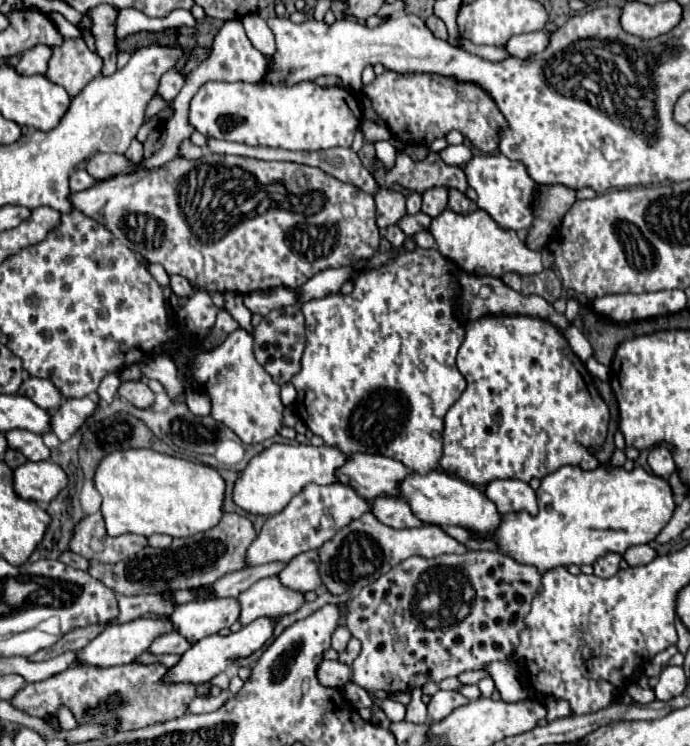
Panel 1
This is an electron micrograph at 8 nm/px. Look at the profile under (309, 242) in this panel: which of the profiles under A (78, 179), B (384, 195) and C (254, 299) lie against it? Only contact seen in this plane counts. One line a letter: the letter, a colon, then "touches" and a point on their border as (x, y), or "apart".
A: touches (85, 188)
B: touches (376, 214)
C: touches (269, 288)

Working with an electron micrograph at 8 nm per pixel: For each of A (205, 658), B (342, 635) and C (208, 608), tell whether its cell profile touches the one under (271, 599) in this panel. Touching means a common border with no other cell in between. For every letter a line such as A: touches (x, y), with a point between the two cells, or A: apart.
A: touches (258, 617)
B: apart
C: touches (239, 608)

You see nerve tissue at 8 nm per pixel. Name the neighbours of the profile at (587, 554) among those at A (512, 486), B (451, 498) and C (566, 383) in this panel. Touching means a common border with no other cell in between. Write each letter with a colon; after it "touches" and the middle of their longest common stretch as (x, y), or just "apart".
A: touches (526, 511)
B: touches (491, 530)
C: touches (570, 464)

